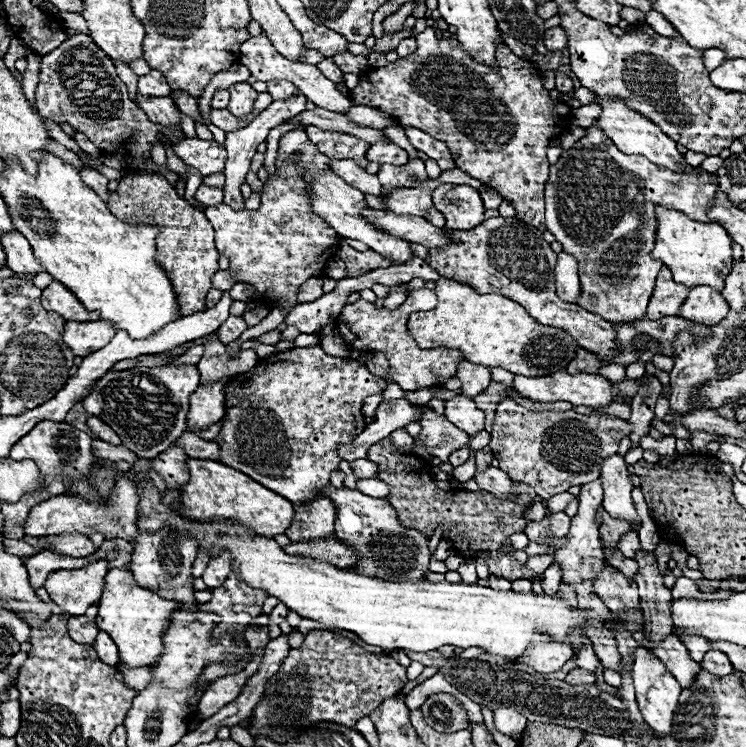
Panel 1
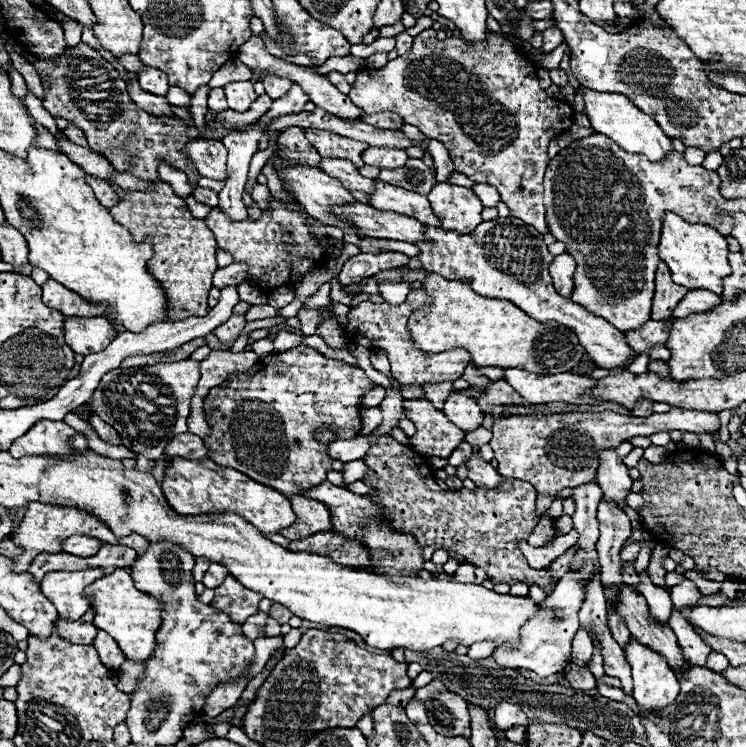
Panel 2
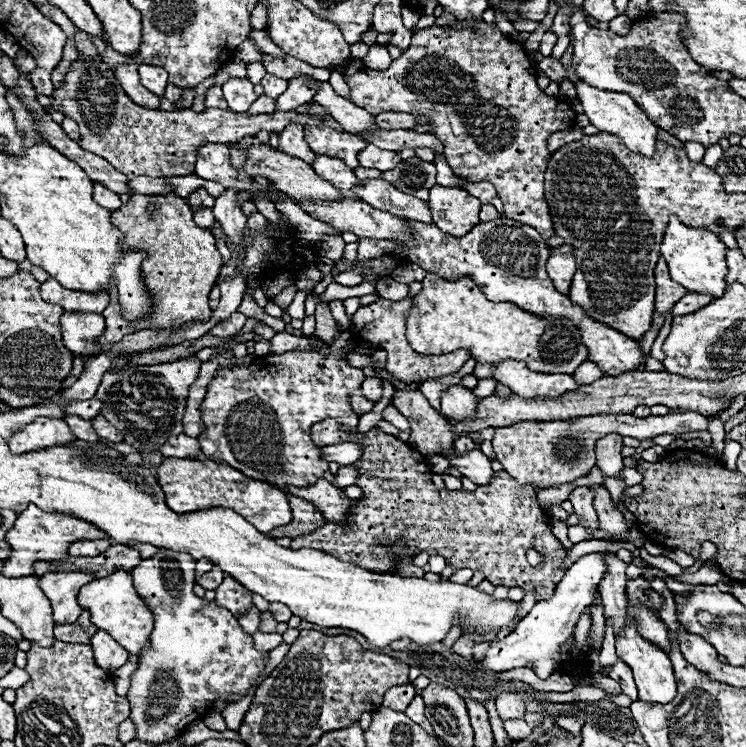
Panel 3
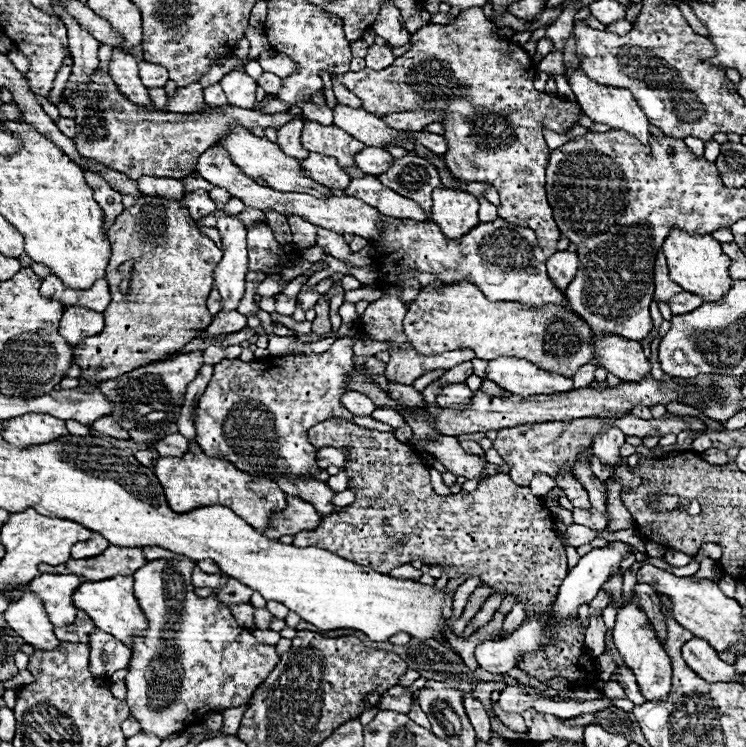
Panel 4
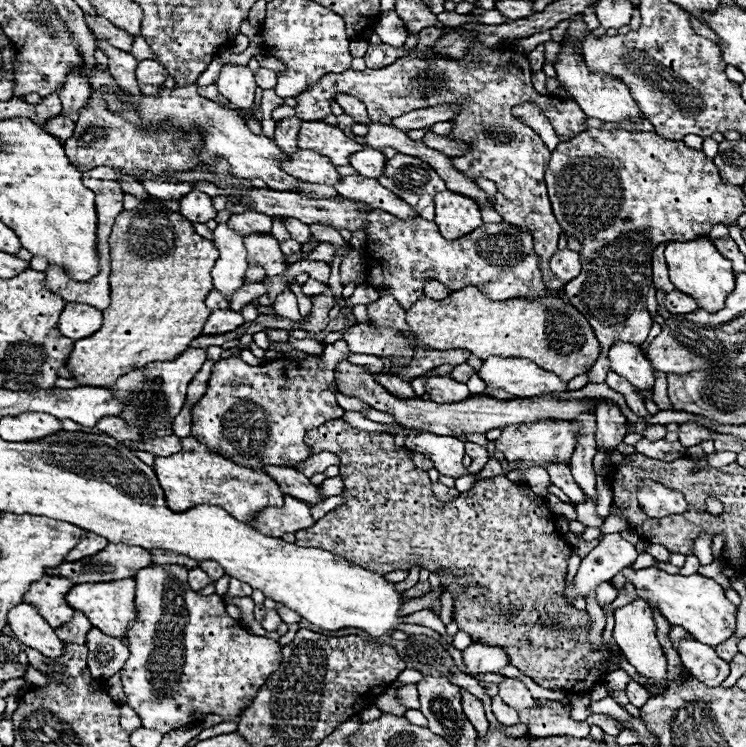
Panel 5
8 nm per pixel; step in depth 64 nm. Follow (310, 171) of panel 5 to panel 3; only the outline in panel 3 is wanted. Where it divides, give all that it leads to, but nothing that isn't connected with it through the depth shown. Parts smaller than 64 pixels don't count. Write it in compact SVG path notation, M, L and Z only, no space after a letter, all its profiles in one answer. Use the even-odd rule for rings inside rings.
M316 156L314 162L312 162L312 168L316 170L316 174L320 178L324 178L326 182L330 182L332 186L338 186L340 190L350 190L352 186L356 186L360 182L352 174L352 170L348 170L348 166L344 166L344 162L340 162L338 158Z

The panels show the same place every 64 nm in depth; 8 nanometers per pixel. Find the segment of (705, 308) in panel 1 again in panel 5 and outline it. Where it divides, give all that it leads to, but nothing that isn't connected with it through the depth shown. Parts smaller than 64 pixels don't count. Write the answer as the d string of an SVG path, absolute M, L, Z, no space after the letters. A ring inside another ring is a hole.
M672 290L672 294L666 294L666 298L664 298L664 308L670 314L688 314L688 312L694 312L698 306L686 294L680 294L678 290Z

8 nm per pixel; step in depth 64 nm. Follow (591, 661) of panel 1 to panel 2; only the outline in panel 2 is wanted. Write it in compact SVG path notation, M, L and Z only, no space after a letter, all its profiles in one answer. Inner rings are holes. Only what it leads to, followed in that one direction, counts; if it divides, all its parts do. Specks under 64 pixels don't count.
M580 628L572 642L572 662L578 666L586 666L592 656L592 640L586 628Z

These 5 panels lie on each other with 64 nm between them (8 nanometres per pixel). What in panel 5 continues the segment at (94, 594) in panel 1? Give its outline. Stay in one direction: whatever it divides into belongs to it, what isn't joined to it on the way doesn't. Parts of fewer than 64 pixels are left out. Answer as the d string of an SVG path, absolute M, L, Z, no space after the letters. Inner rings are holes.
M44 576L30 586L28 594L24 594L22 600L34 606L34 610L52 628L58 628L68 622L68 618L72 618L74 614L70 606L64 606L64 594L68 592L68 588L72 588L72 582L68 578Z

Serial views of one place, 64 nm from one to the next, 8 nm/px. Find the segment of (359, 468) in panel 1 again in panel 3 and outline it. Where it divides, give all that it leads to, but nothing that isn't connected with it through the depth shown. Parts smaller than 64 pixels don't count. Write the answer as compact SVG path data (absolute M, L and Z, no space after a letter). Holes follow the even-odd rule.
M340 466L340 470L338 470L332 484L336 488L346 488L346 486L356 484L356 468L354 466Z

